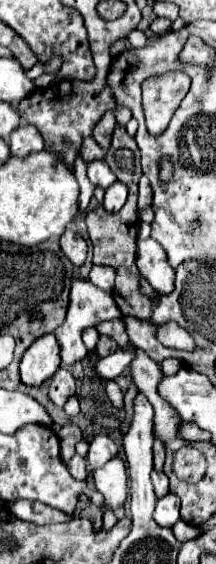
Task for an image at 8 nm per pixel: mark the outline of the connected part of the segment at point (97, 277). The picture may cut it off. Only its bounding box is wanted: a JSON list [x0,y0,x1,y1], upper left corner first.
[89,267,115,291]

